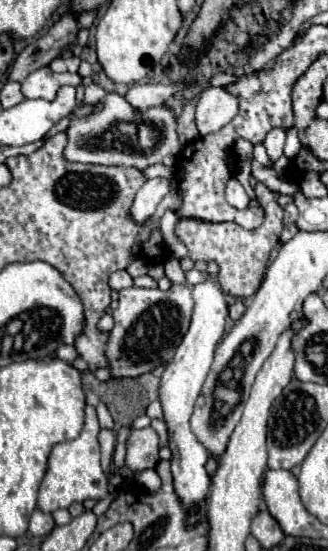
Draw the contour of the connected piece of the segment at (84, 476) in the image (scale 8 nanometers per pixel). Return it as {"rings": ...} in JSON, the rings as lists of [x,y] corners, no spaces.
{"rings":[[[94,406],[84,408],[84,428],[78,438],[56,444],[48,458],[48,470],[40,484],[38,492],[38,508],[42,512],[54,512],[58,508],[68,508],[74,502],[84,500],[102,500],[108,496],[108,480],[100,468],[100,444],[98,444],[98,432],[100,424],[96,418]]]}

